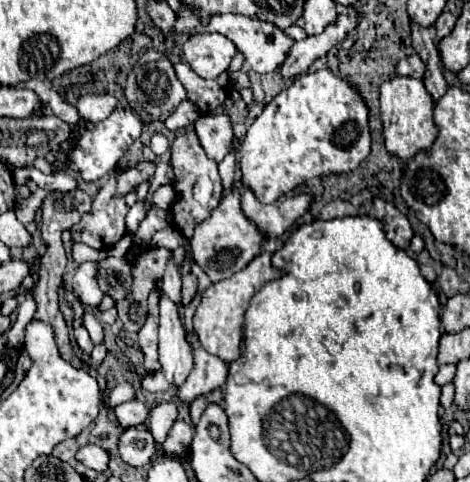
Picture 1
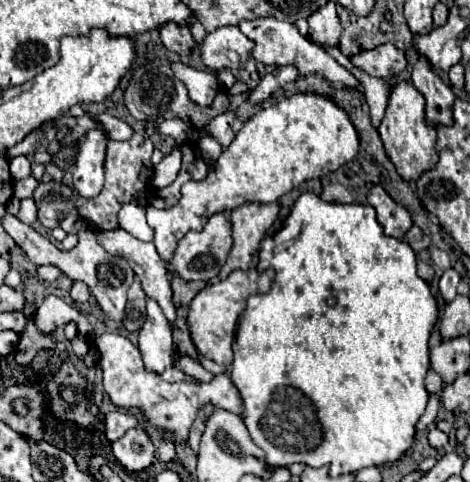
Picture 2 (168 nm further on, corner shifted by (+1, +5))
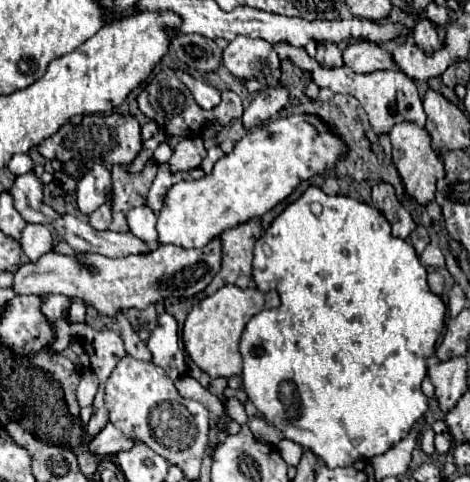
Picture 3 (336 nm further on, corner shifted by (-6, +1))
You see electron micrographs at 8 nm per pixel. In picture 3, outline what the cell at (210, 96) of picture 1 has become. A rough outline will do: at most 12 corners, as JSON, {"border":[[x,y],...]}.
{"border":[[175,73],[189,87],[201,109],[221,103],[221,91],[191,77]]}

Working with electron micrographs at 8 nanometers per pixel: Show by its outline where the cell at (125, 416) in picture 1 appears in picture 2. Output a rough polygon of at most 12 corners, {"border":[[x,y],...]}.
{"border":[[122,409],[106,413],[104,435],[112,443],[138,419]]}

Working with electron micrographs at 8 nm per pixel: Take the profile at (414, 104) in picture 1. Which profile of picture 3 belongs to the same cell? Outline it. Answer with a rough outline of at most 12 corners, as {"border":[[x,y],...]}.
{"border":[[413,121],[391,131],[393,163],[405,191],[433,201],[445,175],[441,153]]}

